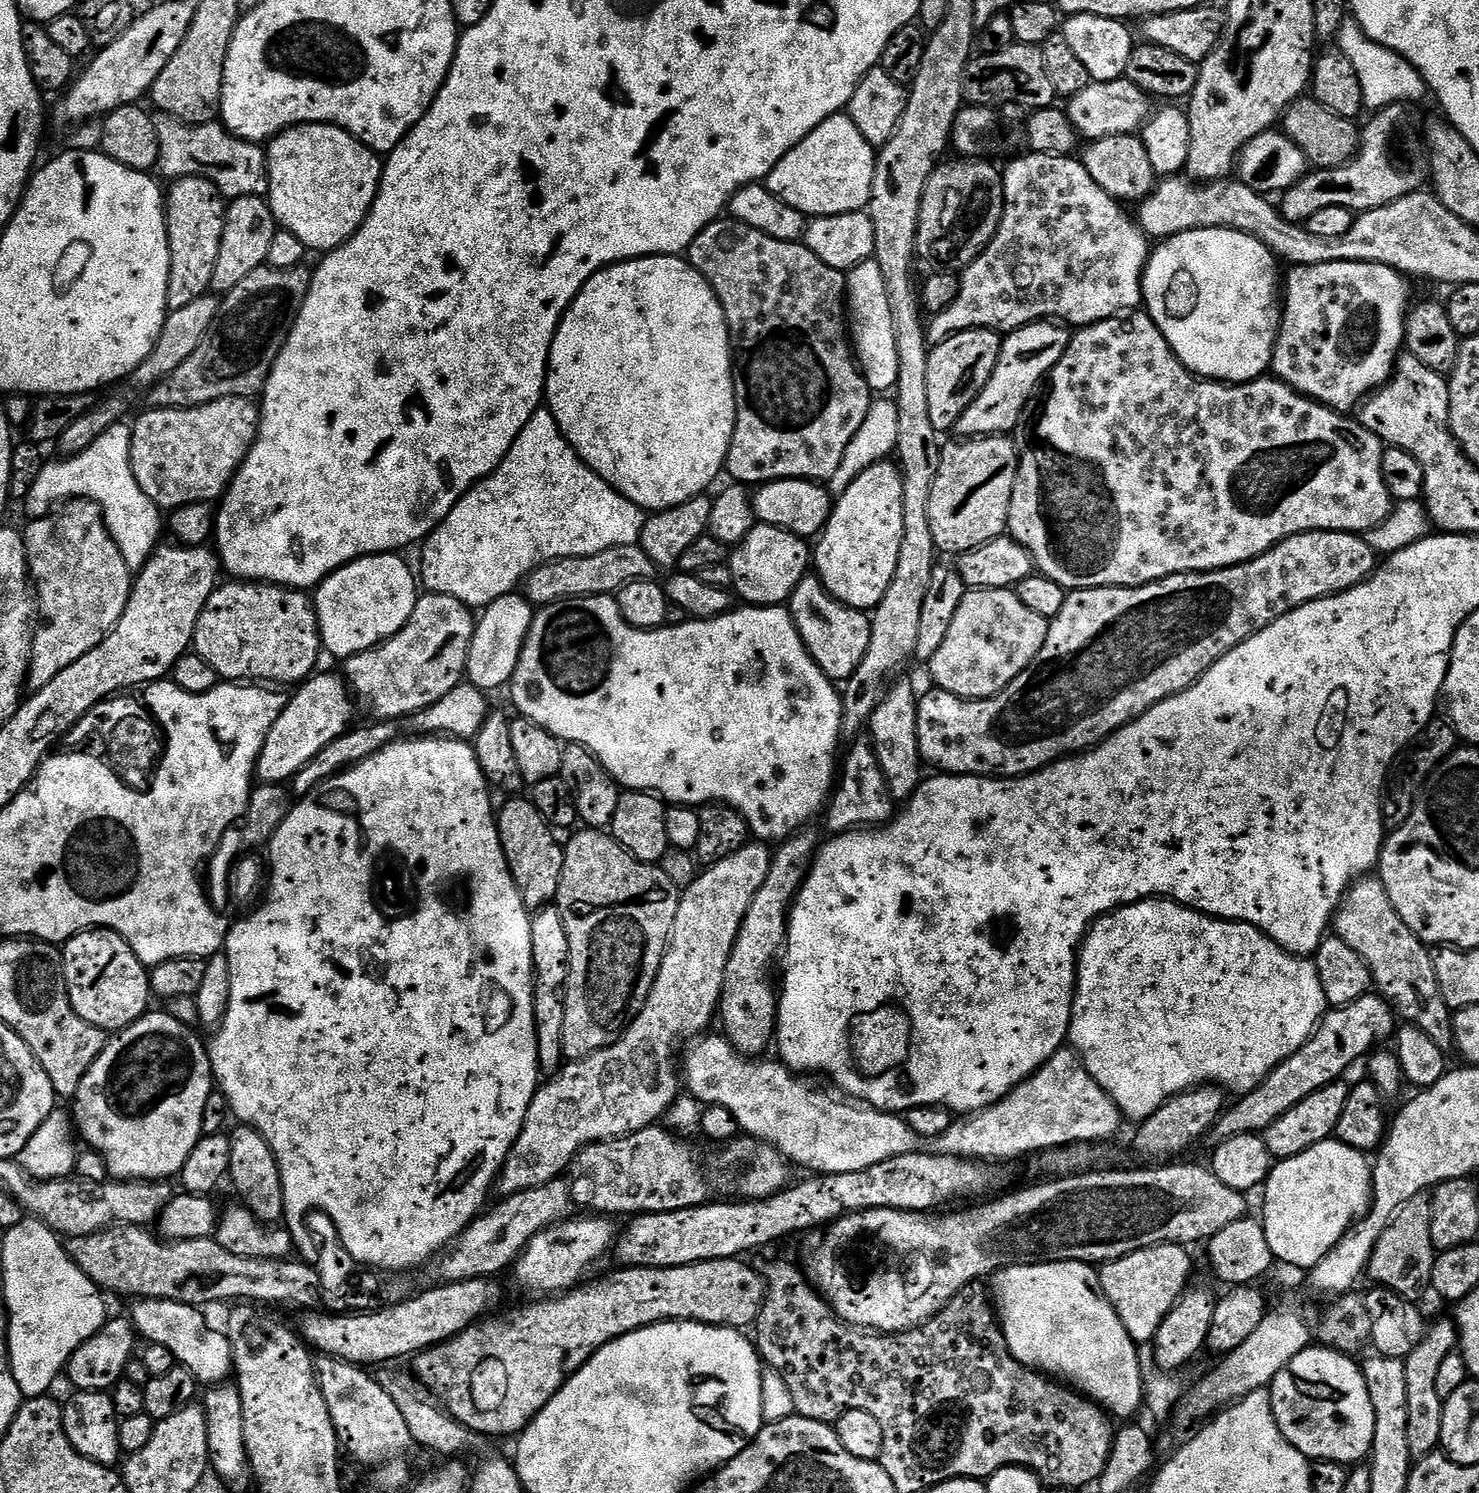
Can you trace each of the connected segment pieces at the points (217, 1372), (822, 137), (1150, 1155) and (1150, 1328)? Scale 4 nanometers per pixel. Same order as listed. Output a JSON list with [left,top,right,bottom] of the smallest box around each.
[[130,1299,233,1386],[766,114,877,218],[1132,1084,1225,1162],[1099,1244,1192,1346]]

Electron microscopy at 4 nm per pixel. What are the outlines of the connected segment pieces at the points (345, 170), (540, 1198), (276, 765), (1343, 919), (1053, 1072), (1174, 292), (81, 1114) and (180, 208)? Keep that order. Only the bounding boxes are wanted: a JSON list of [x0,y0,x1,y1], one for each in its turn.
[[266,124,382,254],[423,1178,574,1286],[254,672,354,786],[1334,878,1453,1054],[930,1050,1122,1162],[1142,228,1281,386],[74,1010,214,1182],[166,176,225,312]]

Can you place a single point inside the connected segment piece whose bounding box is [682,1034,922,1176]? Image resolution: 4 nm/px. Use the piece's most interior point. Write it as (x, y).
(829, 1134)

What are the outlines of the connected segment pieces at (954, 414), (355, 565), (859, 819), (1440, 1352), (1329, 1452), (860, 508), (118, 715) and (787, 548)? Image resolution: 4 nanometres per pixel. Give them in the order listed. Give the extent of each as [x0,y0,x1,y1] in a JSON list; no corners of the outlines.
[[926,328,1001,434],[314,554,418,637],[826,738,894,834],[1403,1318,1460,1458],[1270,1346,1374,1466],[814,462,902,610],[67,698,162,790],[730,523,810,606]]

